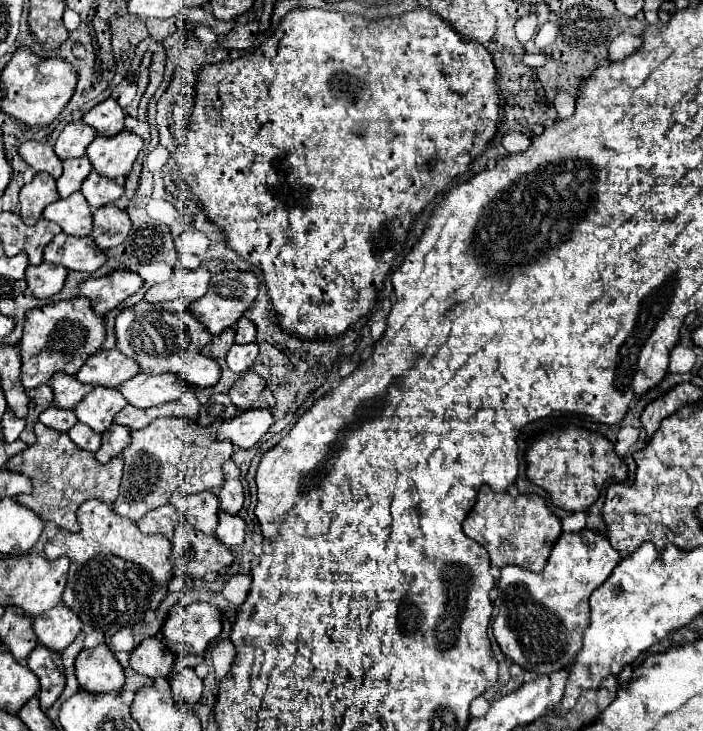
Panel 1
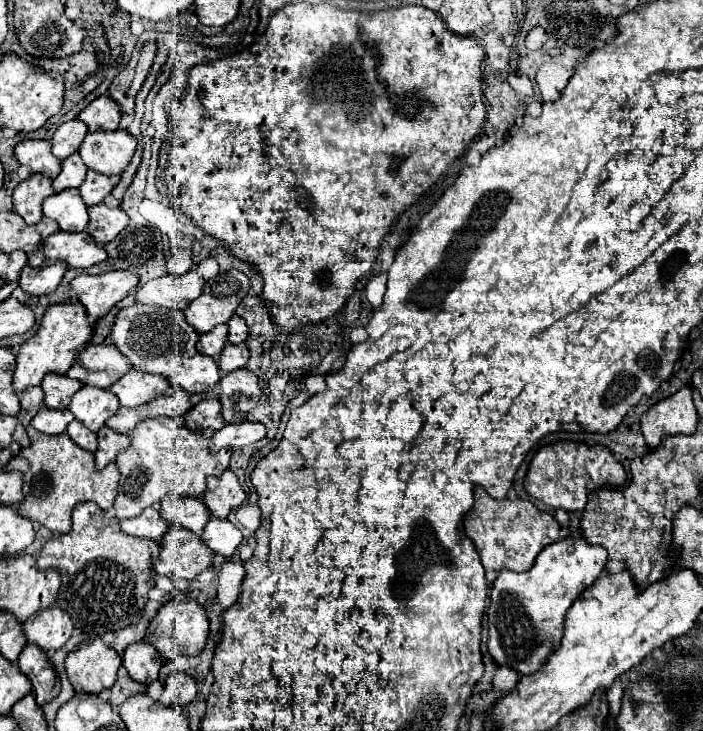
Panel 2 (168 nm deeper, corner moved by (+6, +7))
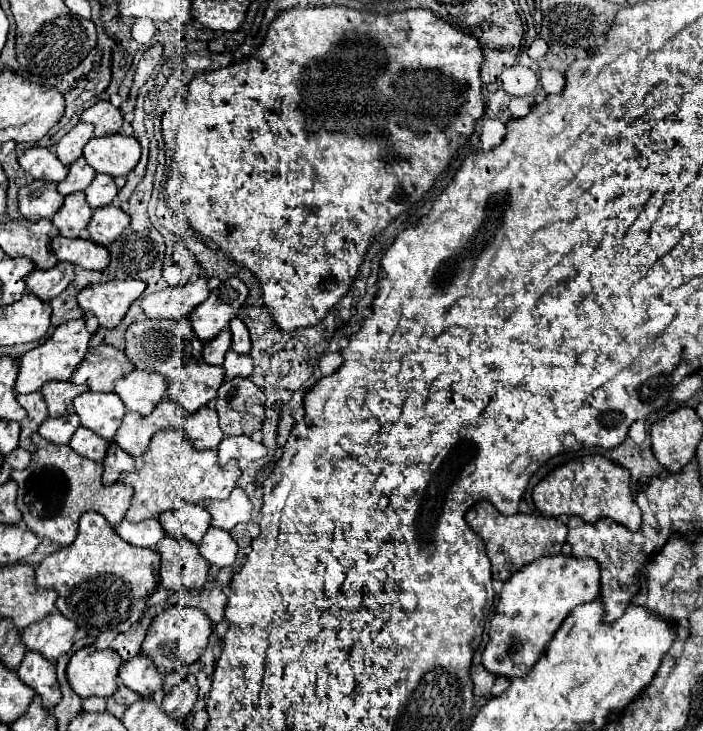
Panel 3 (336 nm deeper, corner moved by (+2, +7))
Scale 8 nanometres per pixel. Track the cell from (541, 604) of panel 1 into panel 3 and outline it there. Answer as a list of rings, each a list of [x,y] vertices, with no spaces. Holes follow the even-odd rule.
[[[545,555],[511,575],[501,589],[499,605],[489,627],[489,643],[483,651],[487,671],[503,677],[521,677],[539,661],[547,643],[561,627],[563,619],[583,603],[599,597],[599,563],[595,559],[575,559],[575,555]]]

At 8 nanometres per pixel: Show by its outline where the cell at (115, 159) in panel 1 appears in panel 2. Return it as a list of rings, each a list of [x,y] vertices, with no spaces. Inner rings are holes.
[[[123,129],[111,133],[87,133],[79,155],[87,169],[103,175],[121,175],[129,165],[137,147],[137,139]]]

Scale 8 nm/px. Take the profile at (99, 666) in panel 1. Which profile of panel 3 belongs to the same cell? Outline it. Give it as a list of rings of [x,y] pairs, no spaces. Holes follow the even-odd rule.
[[[81,647],[67,665],[67,679],[81,697],[111,697],[117,691],[121,659],[111,649]]]

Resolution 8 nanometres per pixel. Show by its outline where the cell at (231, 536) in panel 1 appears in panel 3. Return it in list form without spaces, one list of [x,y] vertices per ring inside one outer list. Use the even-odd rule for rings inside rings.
[[[211,527],[201,539],[199,551],[211,565],[227,567],[233,565],[239,547],[229,531],[219,531],[217,527]]]

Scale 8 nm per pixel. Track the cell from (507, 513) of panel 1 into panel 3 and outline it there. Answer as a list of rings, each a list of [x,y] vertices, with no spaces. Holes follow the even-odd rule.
[[[477,501],[469,509],[469,521],[473,531],[483,539],[485,553],[491,561],[493,579],[507,581],[517,569],[523,565],[543,557],[543,555],[555,555],[561,551],[563,543],[567,541],[567,525],[559,517],[543,517],[543,515],[503,515],[499,513],[493,503],[489,501]]]

